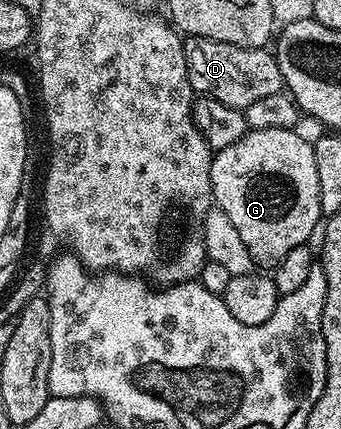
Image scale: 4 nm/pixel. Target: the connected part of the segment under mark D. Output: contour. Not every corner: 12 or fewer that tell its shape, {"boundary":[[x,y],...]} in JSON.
{"boundary":[[188,36],[192,90],[243,111],[282,92],[268,48]]}

